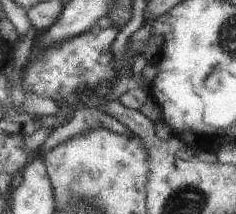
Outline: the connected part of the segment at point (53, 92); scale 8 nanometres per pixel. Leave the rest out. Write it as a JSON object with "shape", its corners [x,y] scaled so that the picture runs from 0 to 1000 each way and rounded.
{"shape":[[[394,112],[335,154],[326,173],[191,229],[157,238],[140,224],[140,248],[114,276],[114,294],[85,322],[85,402],[97,444],[144,439],[169,453],[199,453],[225,472],[258,463],[275,481],[326,481],[318,425],[326,407],[352,397],[352,416],[381,416],[419,435],[449,430],[479,379],[479,322],[462,318],[470,280],[466,210],[487,182],[508,136],[458,126],[428,136],[411,112]]]}

